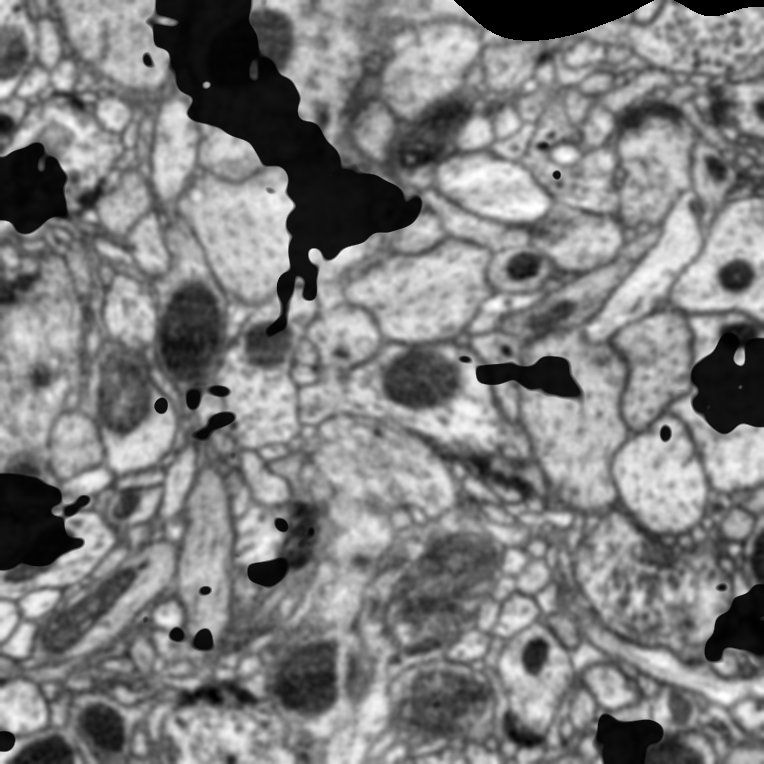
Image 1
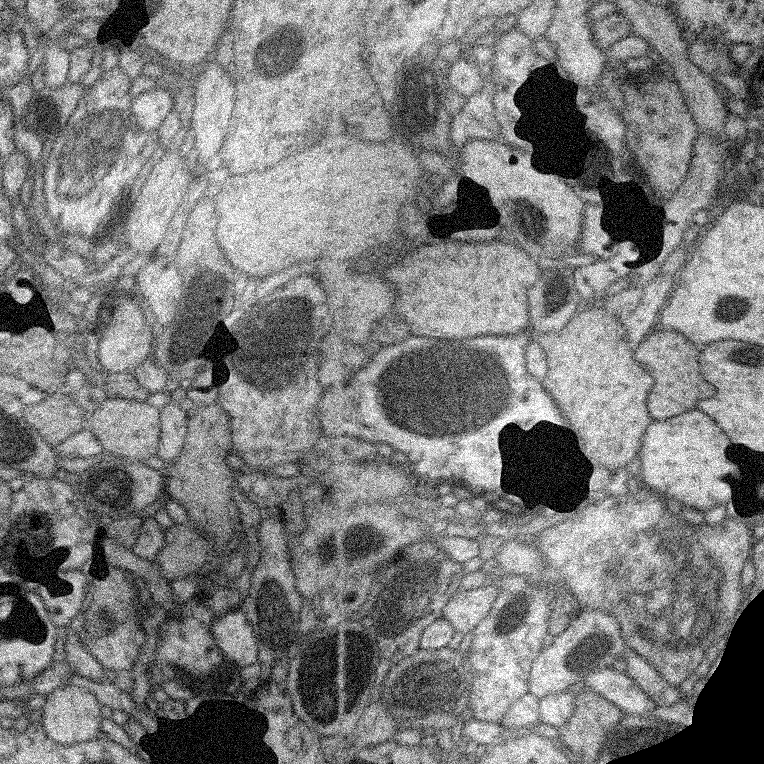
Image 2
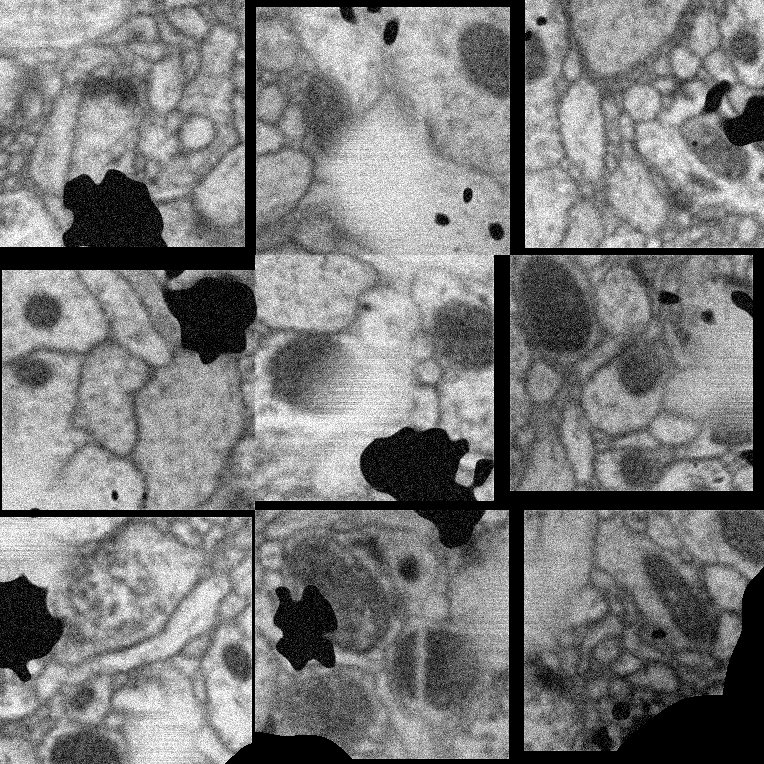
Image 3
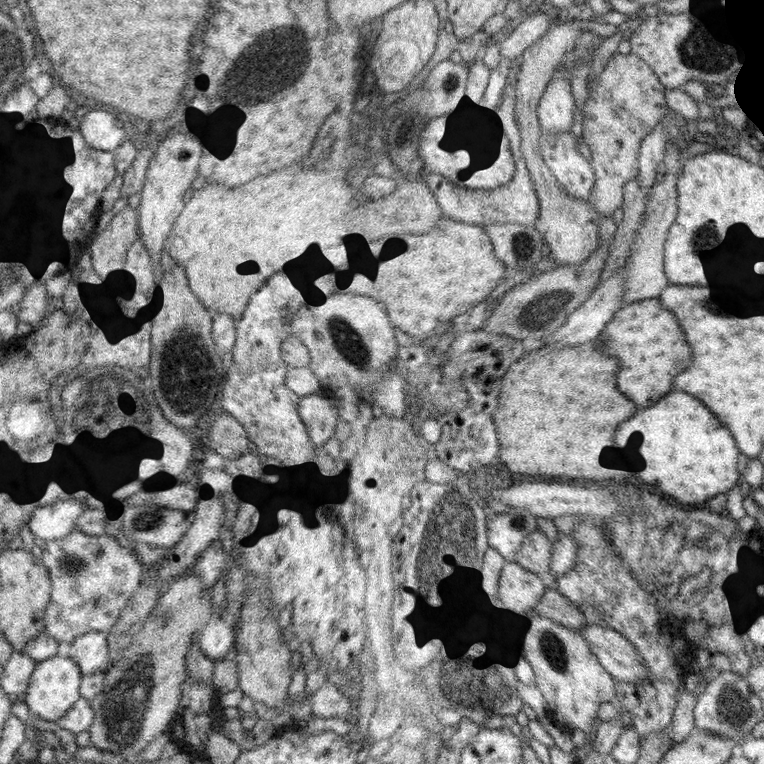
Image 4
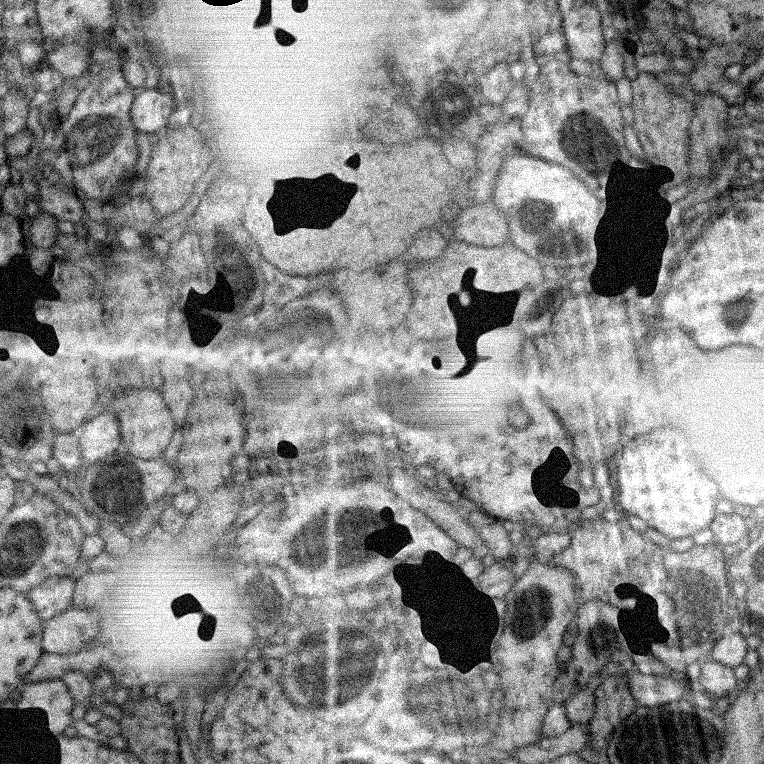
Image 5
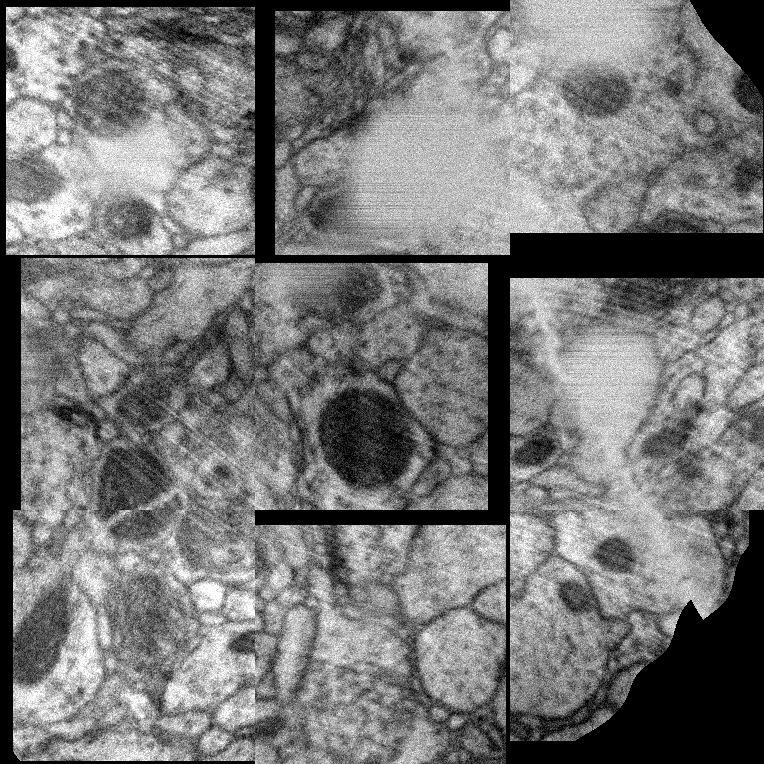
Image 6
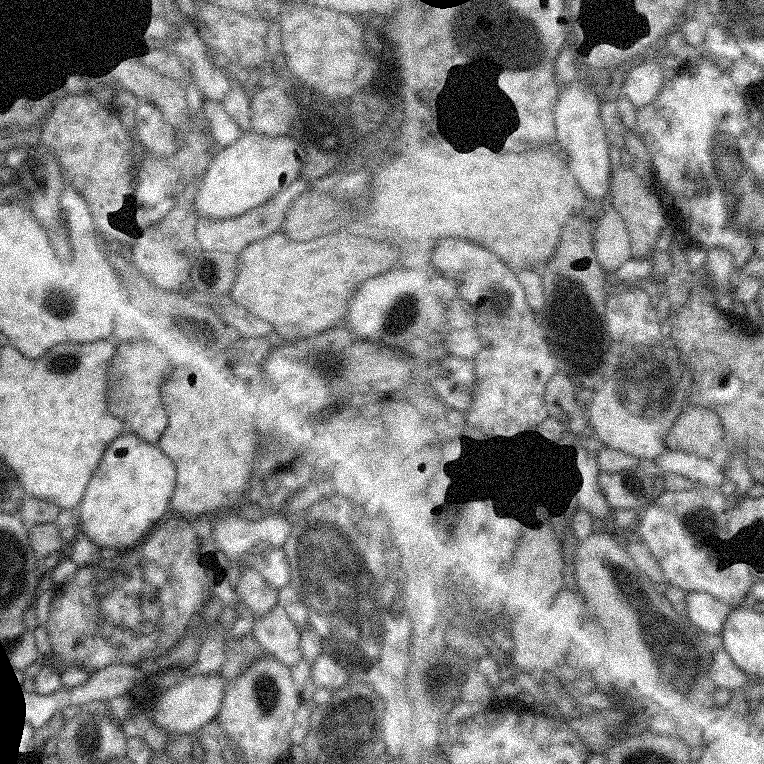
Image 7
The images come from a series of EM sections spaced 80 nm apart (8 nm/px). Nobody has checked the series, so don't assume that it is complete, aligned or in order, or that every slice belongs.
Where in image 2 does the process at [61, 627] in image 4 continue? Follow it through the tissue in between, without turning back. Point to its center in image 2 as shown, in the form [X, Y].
[49, 527]

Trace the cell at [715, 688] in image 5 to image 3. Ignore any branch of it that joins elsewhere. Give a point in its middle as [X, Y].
[15, 702]

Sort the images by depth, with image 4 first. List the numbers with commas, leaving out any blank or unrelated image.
4, 7, 1, 3, 6, 2, 5

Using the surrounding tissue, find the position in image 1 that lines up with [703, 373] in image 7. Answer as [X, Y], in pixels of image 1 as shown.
[60, 360]

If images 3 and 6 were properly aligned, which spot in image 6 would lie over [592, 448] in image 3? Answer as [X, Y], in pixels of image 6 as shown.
[176, 244]

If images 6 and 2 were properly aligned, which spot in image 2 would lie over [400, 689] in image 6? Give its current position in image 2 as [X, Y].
[672, 530]

